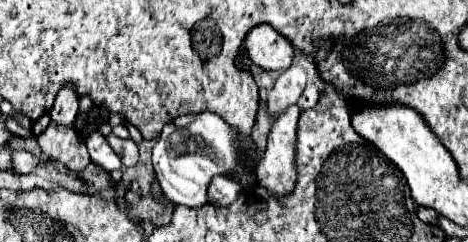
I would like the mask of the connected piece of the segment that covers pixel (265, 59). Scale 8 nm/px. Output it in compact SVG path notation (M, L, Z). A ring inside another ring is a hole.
M258 25L248 31L244 39L244 51L248 59L262 67L264 71L284 71L290 67L294 57L294 47L286 37L276 33L270 25Z

